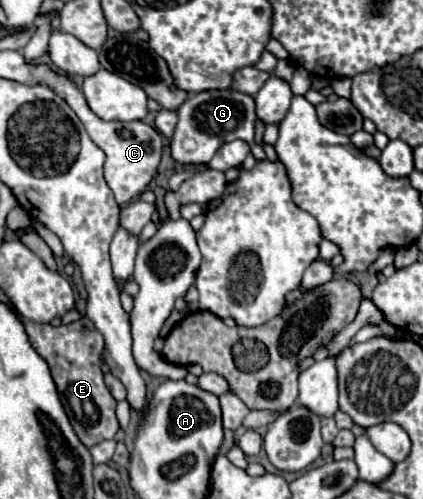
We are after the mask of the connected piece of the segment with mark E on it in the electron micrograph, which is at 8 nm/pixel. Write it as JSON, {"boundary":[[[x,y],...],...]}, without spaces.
{"boundary":[[[19,317],[25,327],[25,333],[33,345],[33,349],[47,361],[51,369],[51,377],[57,385],[63,409],[85,447],[93,447],[103,439],[113,439],[119,423],[115,419],[115,405],[117,401],[111,397],[103,373],[101,373],[101,357],[105,349],[103,335],[97,331],[89,317],[81,317],[69,325],[43,325],[35,323],[27,317]]]}

